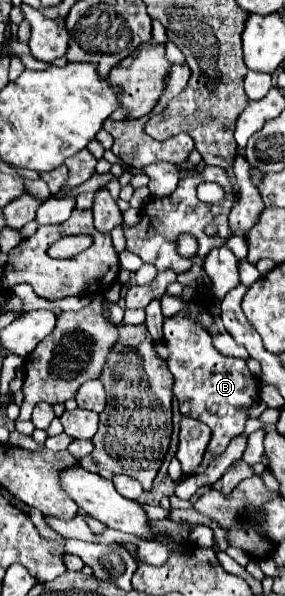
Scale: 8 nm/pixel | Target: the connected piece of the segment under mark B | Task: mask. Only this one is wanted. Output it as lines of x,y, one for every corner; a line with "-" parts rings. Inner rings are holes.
179,311
163,321
163,341
169,349
167,365
175,377
175,395
179,393
179,409
184,415
211,423
211,443
205,451
199,471
219,457
231,439
239,437
245,429
247,409
259,399
259,379
251,375
243,359
221,355
211,341
207,329
193,317

